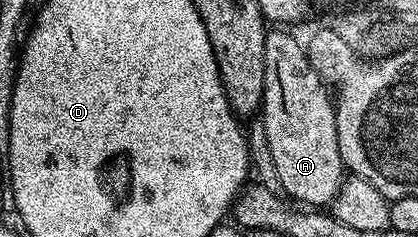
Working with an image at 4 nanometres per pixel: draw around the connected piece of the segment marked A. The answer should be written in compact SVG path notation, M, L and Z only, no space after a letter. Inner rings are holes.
M277 26L265 33L265 89L259 120L265 126L267 142L271 146L271 158L275 162L280 191L286 197L294 196L289 197L294 201L302 200L297 202L305 206L329 206L347 178L347 169L339 154L335 100L325 81L315 74L305 53L305 44L297 41L289 32L292 31Z

